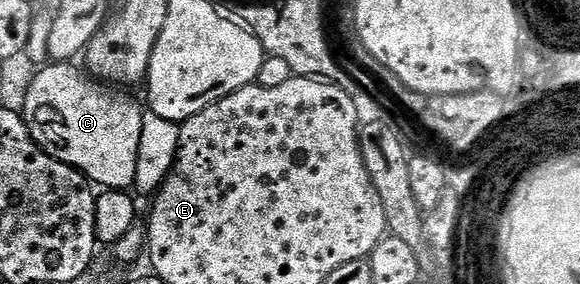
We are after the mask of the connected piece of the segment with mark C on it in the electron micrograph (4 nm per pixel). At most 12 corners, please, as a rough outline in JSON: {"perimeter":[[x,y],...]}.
{"perimeter":[[74,62],[20,115],[52,158],[130,190],[144,108]]}

